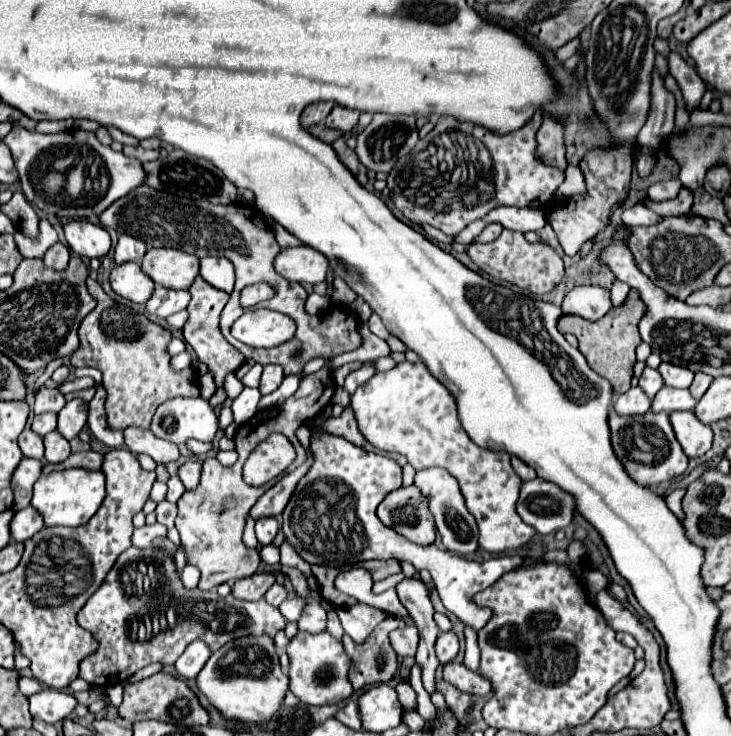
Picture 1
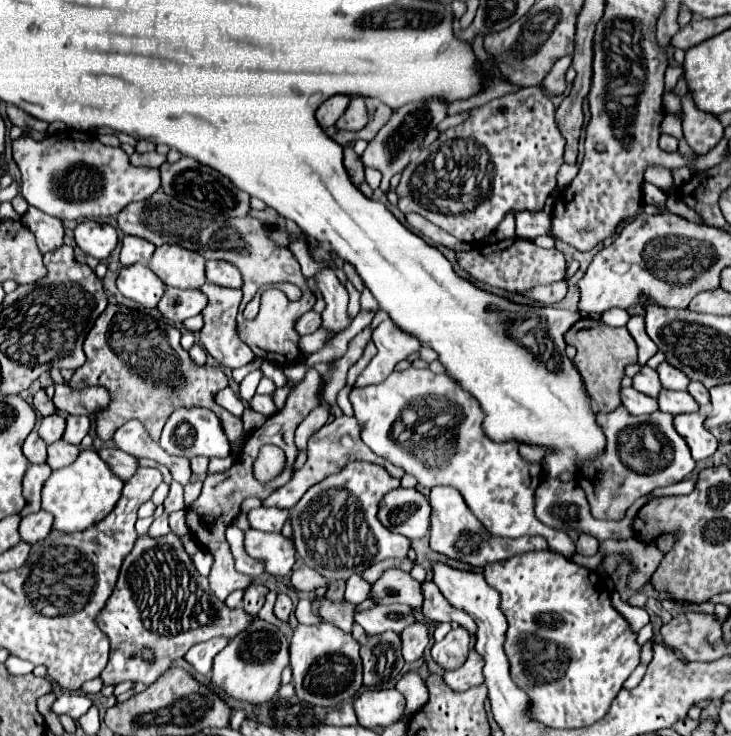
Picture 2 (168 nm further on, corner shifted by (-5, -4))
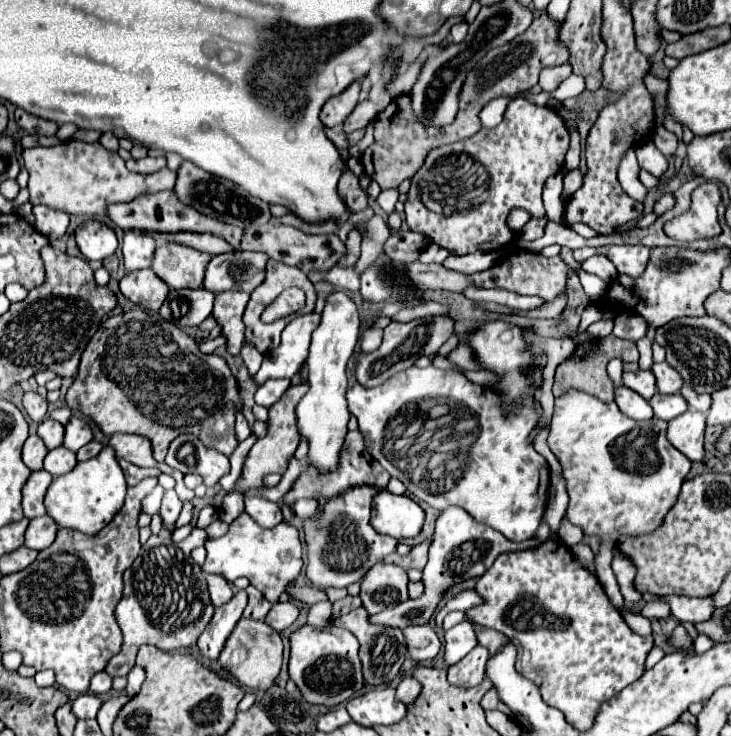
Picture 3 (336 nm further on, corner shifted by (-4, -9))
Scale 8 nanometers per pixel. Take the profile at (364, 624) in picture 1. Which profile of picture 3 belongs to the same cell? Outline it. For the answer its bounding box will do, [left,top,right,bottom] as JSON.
[371,507,539,629]

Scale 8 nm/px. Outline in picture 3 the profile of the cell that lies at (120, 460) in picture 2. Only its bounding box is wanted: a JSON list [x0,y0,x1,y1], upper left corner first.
[119,459,161,485]

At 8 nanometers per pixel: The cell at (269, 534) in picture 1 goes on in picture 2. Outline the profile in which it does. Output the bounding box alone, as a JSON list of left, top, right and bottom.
[248,508,288,532]

